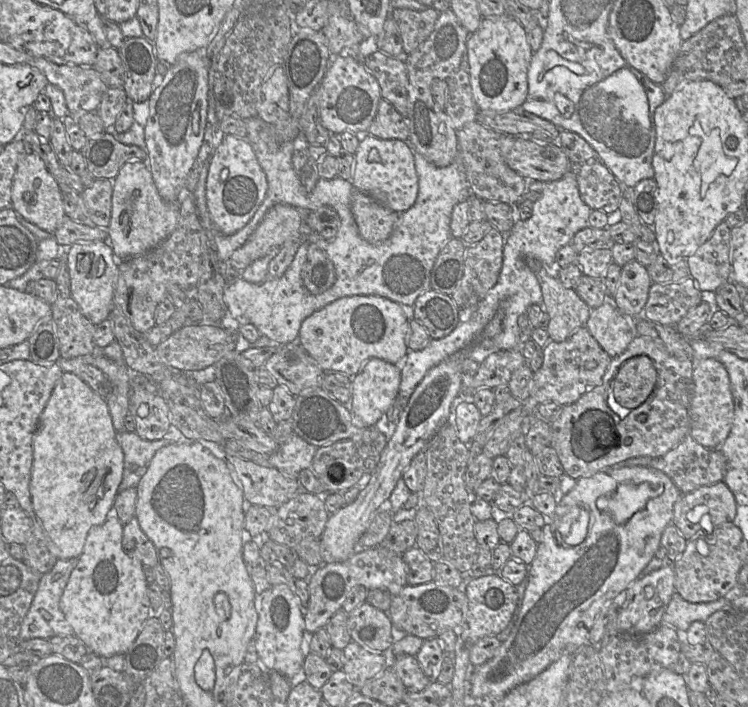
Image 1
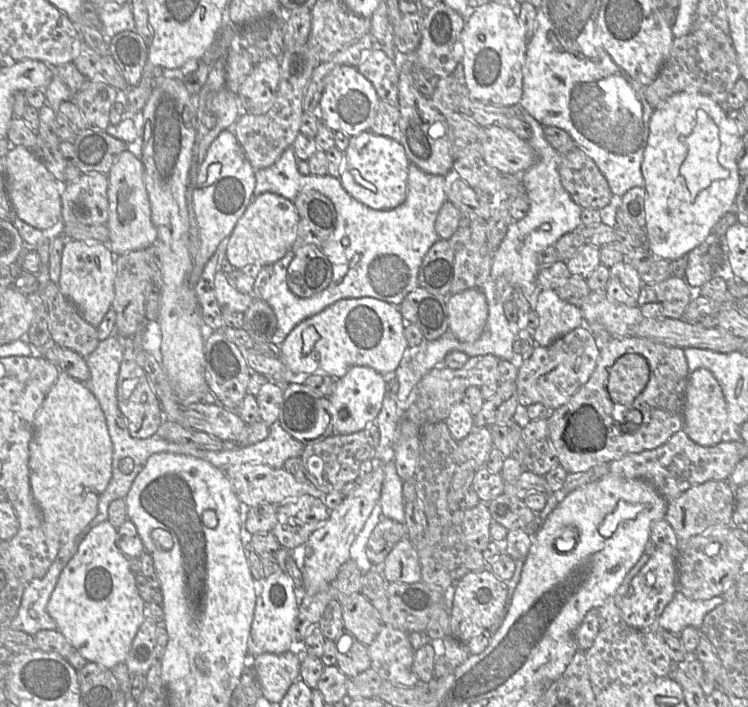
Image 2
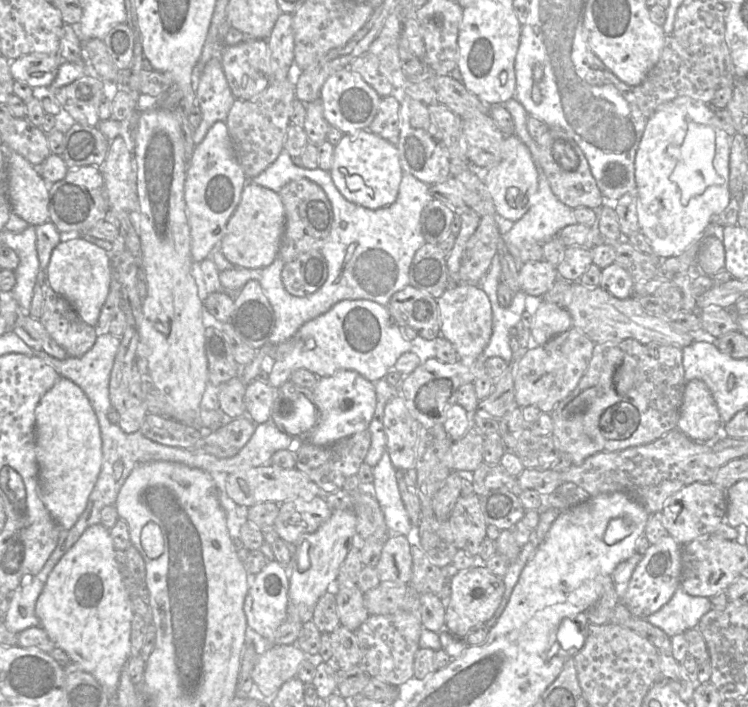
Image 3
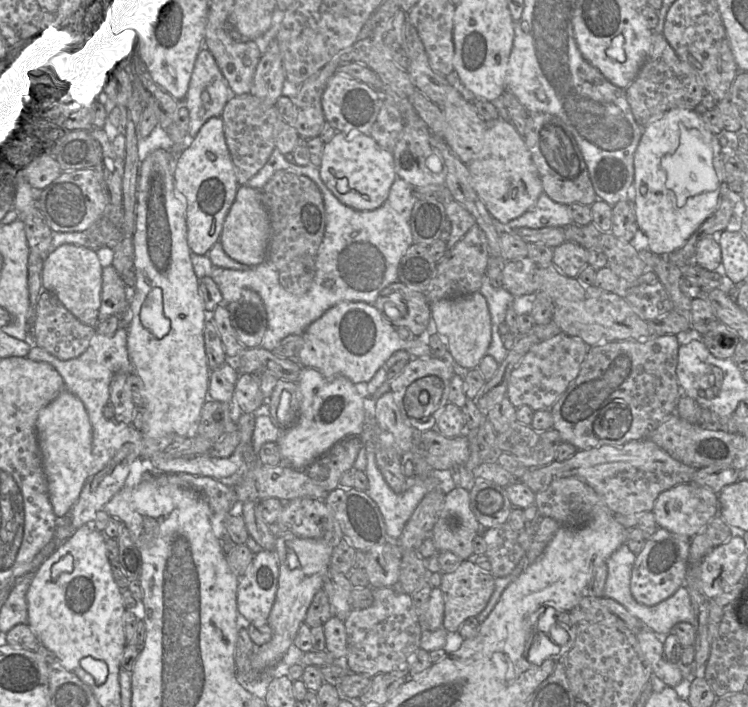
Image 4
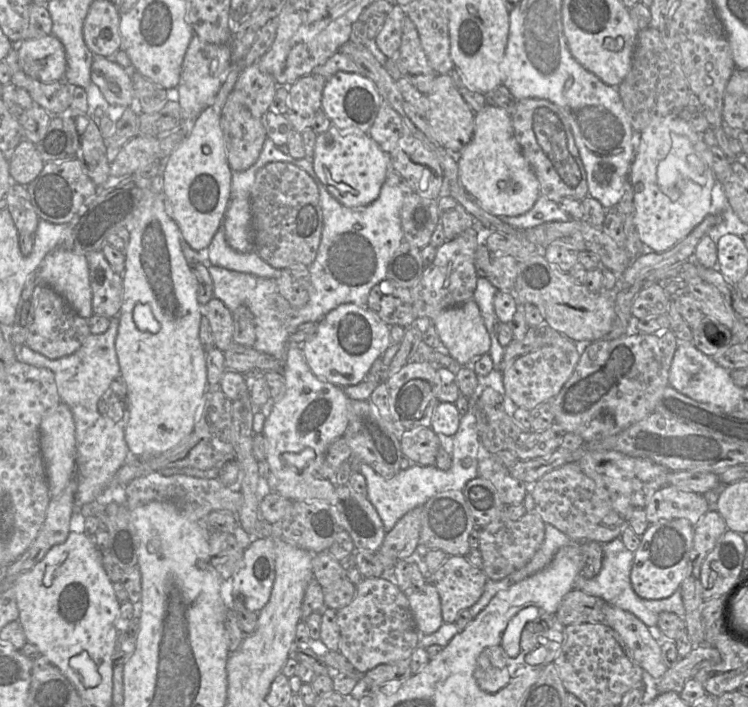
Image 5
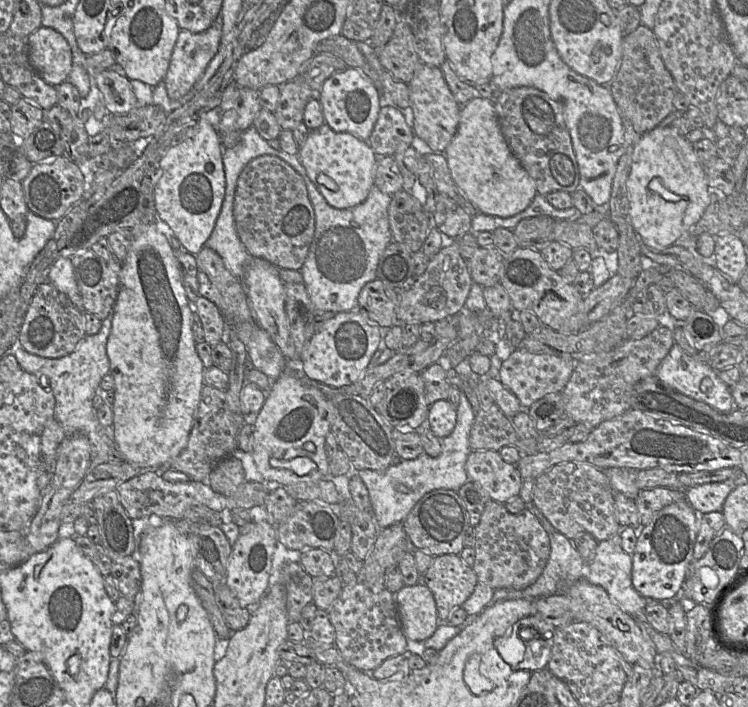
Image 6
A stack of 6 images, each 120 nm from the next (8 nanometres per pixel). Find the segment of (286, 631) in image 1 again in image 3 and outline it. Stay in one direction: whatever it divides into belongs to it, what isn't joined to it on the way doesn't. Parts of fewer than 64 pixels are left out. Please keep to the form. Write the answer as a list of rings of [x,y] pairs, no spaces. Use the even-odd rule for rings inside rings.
[[[277,560],[255,575],[244,601],[247,625],[272,641],[278,627],[288,618],[289,579],[286,569]]]

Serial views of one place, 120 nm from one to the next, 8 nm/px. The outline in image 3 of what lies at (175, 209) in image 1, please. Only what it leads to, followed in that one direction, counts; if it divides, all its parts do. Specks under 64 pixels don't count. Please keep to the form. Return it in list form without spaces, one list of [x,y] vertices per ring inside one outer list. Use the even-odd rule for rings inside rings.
[[[120,135],[111,141],[106,159],[98,168],[103,175],[109,202],[110,216],[107,219],[112,219],[118,227],[119,214],[139,213],[137,166]]]

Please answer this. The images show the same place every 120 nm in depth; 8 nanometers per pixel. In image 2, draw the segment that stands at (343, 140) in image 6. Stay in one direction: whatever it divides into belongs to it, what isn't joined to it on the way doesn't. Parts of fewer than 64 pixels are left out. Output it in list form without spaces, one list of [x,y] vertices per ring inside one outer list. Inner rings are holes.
[[[368,130],[351,136],[343,153],[339,179],[353,198],[376,210],[393,209],[405,201],[410,162],[401,143]]]

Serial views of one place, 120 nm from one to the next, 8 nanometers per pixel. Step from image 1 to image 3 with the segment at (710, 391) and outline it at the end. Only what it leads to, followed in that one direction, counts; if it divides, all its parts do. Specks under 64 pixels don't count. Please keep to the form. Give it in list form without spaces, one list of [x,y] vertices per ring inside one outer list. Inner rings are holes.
[[[702,380],[686,383],[677,429],[696,442],[713,441],[721,434],[717,405]]]

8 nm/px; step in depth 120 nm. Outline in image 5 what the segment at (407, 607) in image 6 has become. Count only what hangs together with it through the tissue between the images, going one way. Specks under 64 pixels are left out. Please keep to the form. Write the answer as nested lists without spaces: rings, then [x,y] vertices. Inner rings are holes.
[[[425,583],[422,591],[408,594],[407,597],[419,633],[430,635],[436,632],[444,621],[435,586]]]

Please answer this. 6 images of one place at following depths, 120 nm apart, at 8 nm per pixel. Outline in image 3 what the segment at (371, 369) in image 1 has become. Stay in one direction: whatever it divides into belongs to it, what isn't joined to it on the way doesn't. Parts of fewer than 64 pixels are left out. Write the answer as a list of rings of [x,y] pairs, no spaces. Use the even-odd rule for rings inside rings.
[[[346,370],[339,371],[333,376],[319,378],[312,391],[319,410],[318,421],[314,428],[300,434],[299,439],[293,441],[327,446],[368,429],[375,412],[376,392],[374,384],[359,373]]]

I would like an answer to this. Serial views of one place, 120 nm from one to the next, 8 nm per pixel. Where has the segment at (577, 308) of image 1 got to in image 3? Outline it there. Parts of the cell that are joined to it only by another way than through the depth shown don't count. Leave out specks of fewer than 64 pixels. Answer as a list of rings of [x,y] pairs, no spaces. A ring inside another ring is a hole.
[[[541,301],[533,317],[530,329],[532,345],[543,345],[554,336],[573,327],[571,316],[566,308],[545,301]]]

